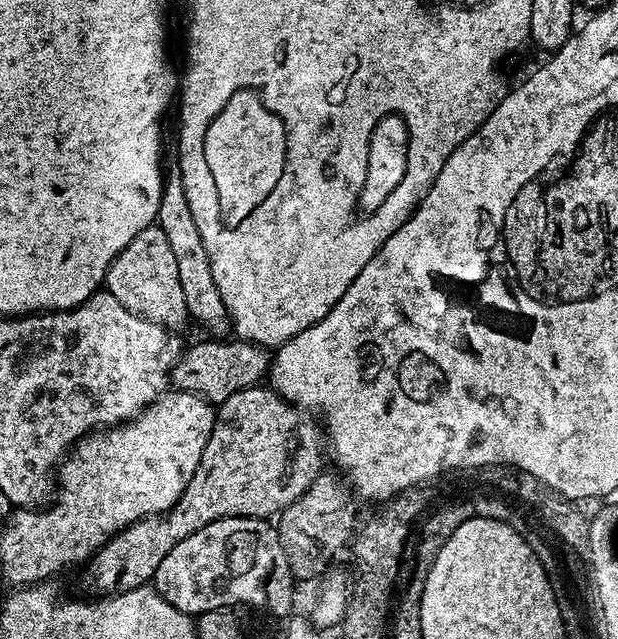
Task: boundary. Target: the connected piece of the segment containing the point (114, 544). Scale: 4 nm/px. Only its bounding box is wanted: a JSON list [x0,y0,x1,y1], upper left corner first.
[85,388,324,595]

